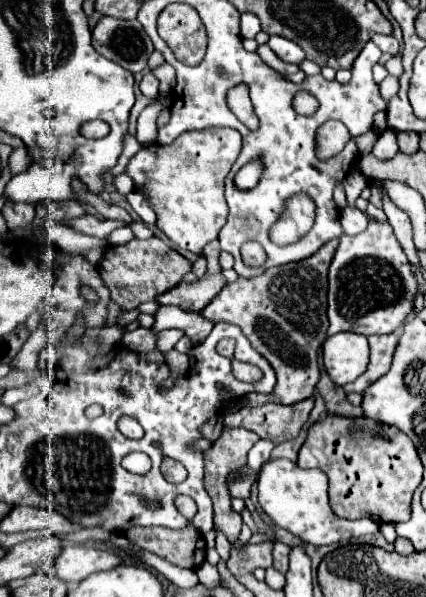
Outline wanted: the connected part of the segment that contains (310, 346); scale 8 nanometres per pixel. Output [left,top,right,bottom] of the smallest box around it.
[204,240,338,407]

